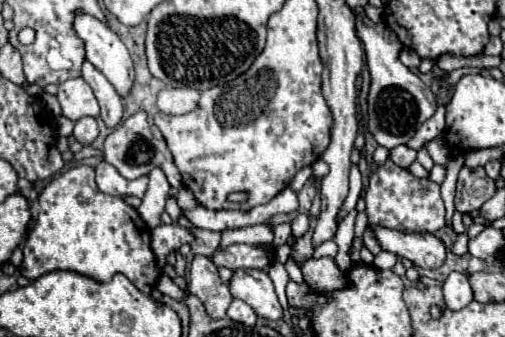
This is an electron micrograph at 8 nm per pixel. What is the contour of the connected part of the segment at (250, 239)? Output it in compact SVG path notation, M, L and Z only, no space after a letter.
M257 224L257 226L247 226L247 228L237 228L237 230L225 230L223 240L219 244L219 249L231 244L273 244L273 228L267 224Z

